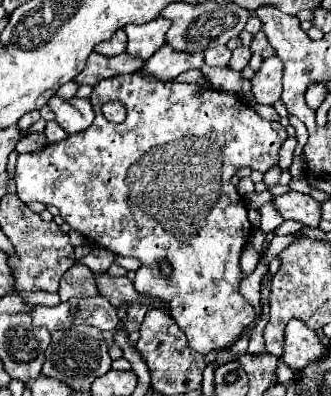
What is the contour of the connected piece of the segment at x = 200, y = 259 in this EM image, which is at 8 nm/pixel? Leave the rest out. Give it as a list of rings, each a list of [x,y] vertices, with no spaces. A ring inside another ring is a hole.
[[[139,71],[131,73],[131,75],[117,75],[111,77],[107,81],[101,81],[99,85],[95,85],[95,91],[91,93],[91,103],[95,109],[95,121],[89,129],[85,129],[83,133],[77,135],[69,135],[59,143],[47,145],[37,153],[25,153],[19,155],[17,159],[17,195],[23,203],[31,203],[31,201],[39,201],[43,205],[55,205],[63,217],[63,221],[67,221],[71,225],[71,229],[79,231],[81,235],[85,235],[95,247],[103,247],[109,249],[115,255],[125,255],[125,257],[135,257],[141,261],[141,267],[135,272],[133,285],[136,291],[143,295],[151,295],[151,297],[161,297],[163,301],[169,303],[171,307],[171,315],[177,317],[177,325],[185,331],[191,349],[207,355],[213,349],[221,349],[221,347],[231,347],[239,333],[253,323],[255,319],[255,309],[243,299],[243,295],[239,293],[239,281],[245,277],[239,269],[239,255],[241,249],[245,247],[245,243],[251,237],[251,223],[247,219],[247,205],[241,201],[241,195],[235,191],[235,187],[231,185],[231,177],[235,175],[235,171],[239,167],[250,167],[261,173],[265,173],[267,169],[277,165],[279,157],[279,147],[283,145],[283,141],[287,139],[287,131],[279,121],[265,121],[261,119],[251,107],[247,107],[237,95],[229,93],[229,91],[217,91],[217,89],[203,89],[197,85],[187,85],[187,83],[177,83],[177,81],[157,81],[153,77],[143,77]],[[109,101],[119,101],[127,115],[125,121],[121,123],[109,123],[101,111],[101,107]],[[161,259],[169,259],[173,265],[173,273],[169,279],[161,277],[159,273],[159,261]]]

